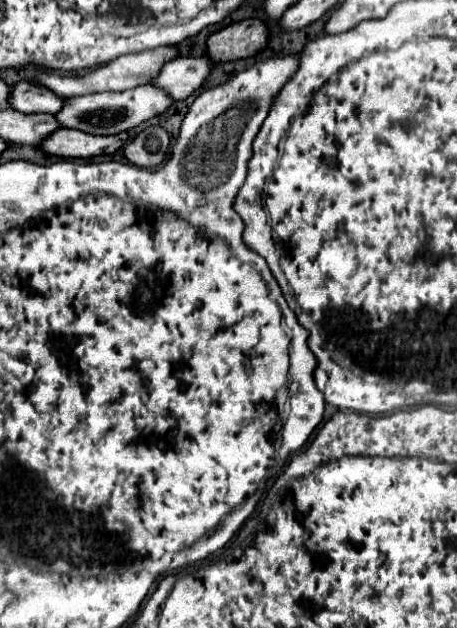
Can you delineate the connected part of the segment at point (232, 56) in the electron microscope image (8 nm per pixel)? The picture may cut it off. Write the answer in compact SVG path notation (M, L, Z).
M259 19L231 23L207 37L207 57L225 63L257 55L267 45L267 27Z

